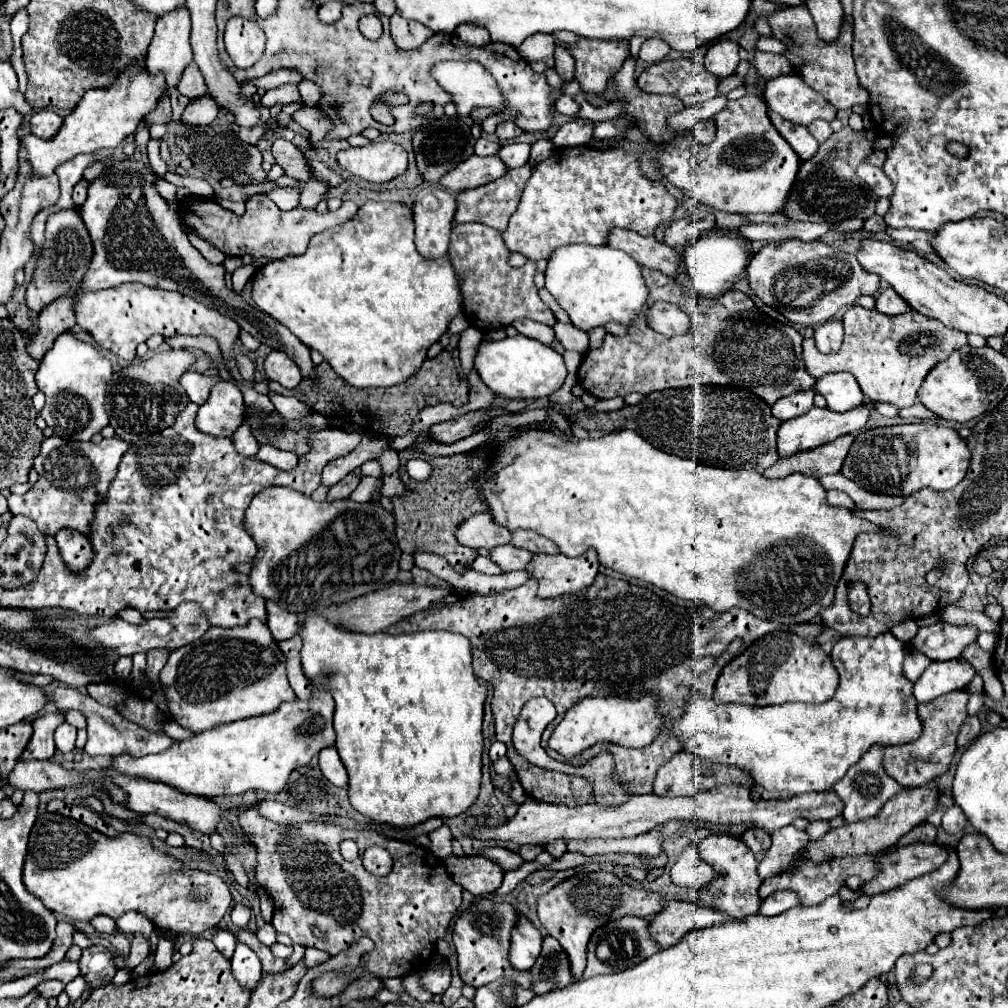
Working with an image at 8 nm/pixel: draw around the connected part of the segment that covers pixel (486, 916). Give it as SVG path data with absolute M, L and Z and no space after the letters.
M490 899L474 901L454 925L454 949L458 957L460 979L472 987L482 987L500 977L514 981L525 989L532 987L530 971L514 970L508 959L510 935L518 923L518 911L508 903L496 903Z

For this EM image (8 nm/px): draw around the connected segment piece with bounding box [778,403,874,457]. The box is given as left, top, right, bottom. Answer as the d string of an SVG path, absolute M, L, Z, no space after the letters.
M862 403L850 411L844 411L844 413L836 413L832 409L820 409L820 407L812 407L806 415L800 415L796 419L790 419L790 421L784 421L780 425L780 431L778 431L778 447L780 447L780 455L782 457L790 457L794 453L800 453L800 451L808 451L808 449L814 449L814 447L820 447L824 443L830 443L842 435L848 435L848 433L858 433L860 429L866 427L868 419L870 419L870 413L872 413L874 405L868 405L868 403Z

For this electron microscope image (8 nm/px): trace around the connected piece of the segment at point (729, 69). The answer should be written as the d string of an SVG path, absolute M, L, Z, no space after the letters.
M718 41L712 47L708 47L706 51L706 59L704 59L704 67L720 77L728 77L736 71L738 67L738 43L734 41Z

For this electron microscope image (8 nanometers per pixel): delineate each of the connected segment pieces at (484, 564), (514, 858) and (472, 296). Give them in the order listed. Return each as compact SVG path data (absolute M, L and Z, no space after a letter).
M476 557L476 561L472 563L472 567L480 573L486 573L486 575L494 575L494 573L502 573L502 569L496 569L496 563L488 557Z
M486 847L480 851L480 855L488 855L496 865L500 865L504 871L508 869L516 869L522 865L522 859L518 853L502 849L502 847Z
M460 223L454 225L454 233L450 237L448 259L456 267L462 279L462 295L464 295L464 315L466 319L482 329L498 331L512 325L518 319L532 319L554 327L556 317L548 305L538 297L538 289L534 285L536 263L528 261L524 267L512 267L508 263L510 251L502 241L500 231L494 231L482 223Z

